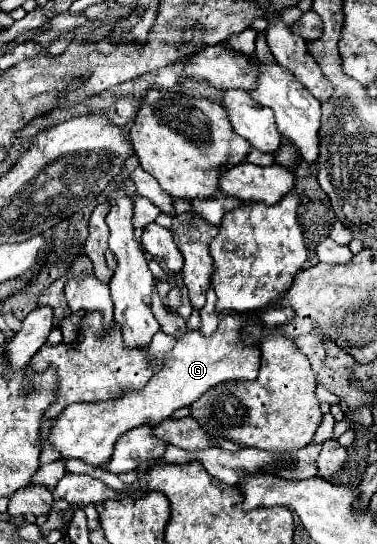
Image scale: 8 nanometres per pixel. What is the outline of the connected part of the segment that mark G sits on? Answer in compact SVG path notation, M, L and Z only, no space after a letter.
M225 313L219 321L219 327L213 335L205 337L199 331L189 331L181 339L165 335L159 331L149 343L149 355L155 355L165 361L165 367L157 371L145 385L141 393L125 393L117 401L103 403L73 403L59 417L51 419L51 429L47 443L61 453L61 461L81 459L87 465L101 467L113 455L113 447L117 439L143 425L143 423L159 423L175 409L187 407L195 403L203 393L221 381L231 379L253 379L259 373L259 347L243 339L241 329L245 325L247 313Z

